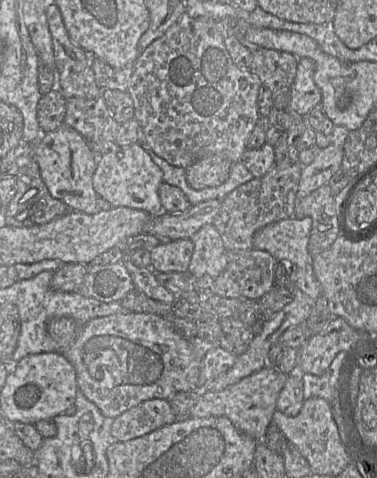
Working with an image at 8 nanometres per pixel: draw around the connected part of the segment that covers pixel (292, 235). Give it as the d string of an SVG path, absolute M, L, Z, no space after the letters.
M293 216L270 223L254 234L253 248L268 252L278 262L288 263L291 270L292 287L301 290L304 294L316 300L321 294L321 285L313 271L313 257L308 252L311 228L312 219L310 217L297 219Z

